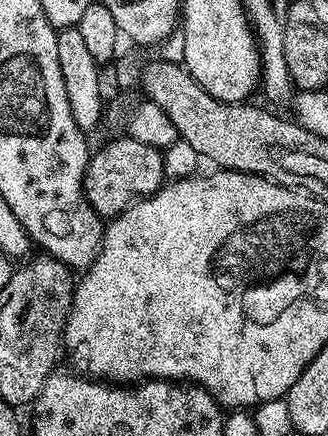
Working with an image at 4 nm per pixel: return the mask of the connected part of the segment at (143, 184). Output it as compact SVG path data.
M128 135L121 136L108 142L99 153L98 150L91 152L82 180L82 190L87 203L103 219L123 213L131 203L141 198L151 197L162 188L167 178L162 158L163 150L148 147L148 143L140 143L140 139L132 139Z

